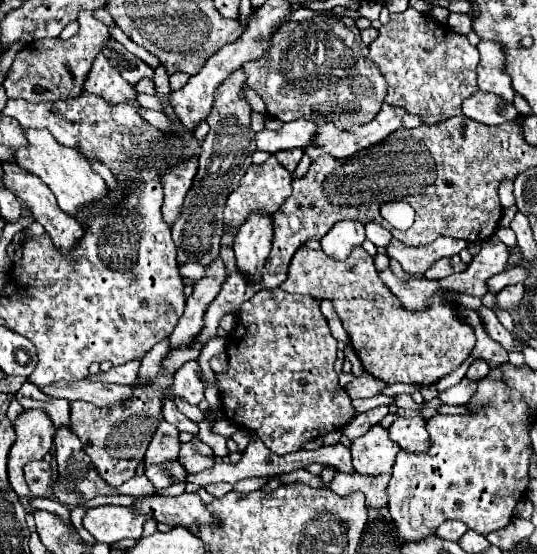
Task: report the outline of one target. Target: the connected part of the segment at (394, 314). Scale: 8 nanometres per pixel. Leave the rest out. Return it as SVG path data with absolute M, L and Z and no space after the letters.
M491 236L489 240L481 242L479 254L465 272L439 280L439 290L423 312L409 312L397 296L391 296L387 286L377 276L379 272L375 270L373 256L369 256L361 246L353 248L349 258L339 262L325 256L321 250L303 246L295 252L287 280L281 284L281 288L295 294L327 294L351 338L359 360L363 362L365 372L387 384L403 382L431 386L445 374L459 368L475 346L473 326L455 312L455 300L447 298L445 294L461 292L483 298L487 294L485 280L497 272L503 272L505 264L507 246L497 236Z

